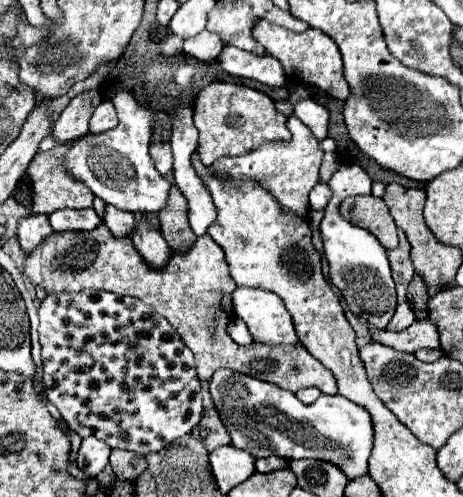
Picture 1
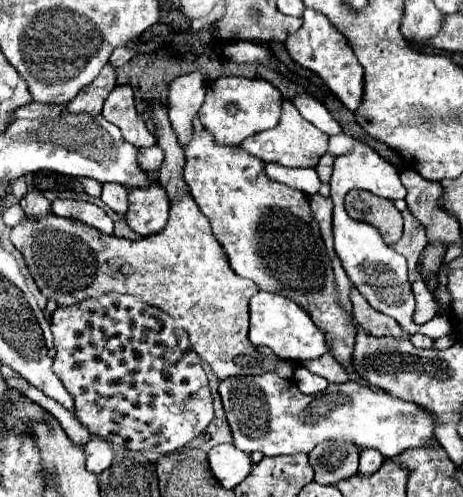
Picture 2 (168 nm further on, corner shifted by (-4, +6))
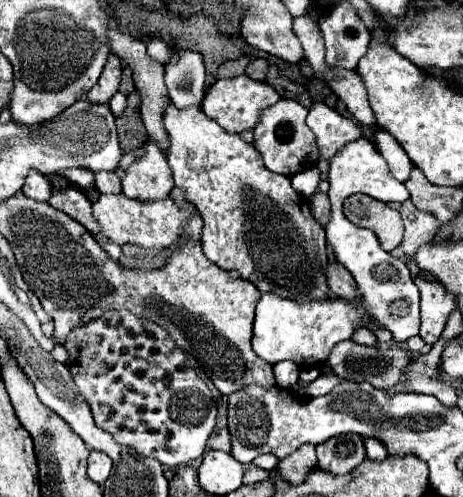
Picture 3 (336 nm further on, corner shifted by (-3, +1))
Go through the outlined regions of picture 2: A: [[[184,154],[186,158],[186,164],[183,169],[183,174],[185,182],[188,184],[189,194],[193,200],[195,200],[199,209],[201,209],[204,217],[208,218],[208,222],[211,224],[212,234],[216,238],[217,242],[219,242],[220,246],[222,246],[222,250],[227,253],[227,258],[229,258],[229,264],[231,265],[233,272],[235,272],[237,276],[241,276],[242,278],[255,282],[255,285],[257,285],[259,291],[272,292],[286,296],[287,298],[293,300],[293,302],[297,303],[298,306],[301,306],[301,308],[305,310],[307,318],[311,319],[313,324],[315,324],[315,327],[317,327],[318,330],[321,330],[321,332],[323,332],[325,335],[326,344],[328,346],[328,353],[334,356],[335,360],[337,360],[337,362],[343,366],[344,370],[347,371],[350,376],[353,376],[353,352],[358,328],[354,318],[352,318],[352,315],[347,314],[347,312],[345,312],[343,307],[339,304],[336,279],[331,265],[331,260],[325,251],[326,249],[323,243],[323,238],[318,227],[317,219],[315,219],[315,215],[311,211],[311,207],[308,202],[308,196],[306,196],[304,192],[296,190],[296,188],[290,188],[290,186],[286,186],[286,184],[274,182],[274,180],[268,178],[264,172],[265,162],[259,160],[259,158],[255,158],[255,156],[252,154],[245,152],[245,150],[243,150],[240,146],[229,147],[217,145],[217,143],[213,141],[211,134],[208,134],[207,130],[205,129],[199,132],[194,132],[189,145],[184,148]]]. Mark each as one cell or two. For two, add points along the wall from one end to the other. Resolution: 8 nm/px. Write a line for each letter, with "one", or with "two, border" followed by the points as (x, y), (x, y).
A: one

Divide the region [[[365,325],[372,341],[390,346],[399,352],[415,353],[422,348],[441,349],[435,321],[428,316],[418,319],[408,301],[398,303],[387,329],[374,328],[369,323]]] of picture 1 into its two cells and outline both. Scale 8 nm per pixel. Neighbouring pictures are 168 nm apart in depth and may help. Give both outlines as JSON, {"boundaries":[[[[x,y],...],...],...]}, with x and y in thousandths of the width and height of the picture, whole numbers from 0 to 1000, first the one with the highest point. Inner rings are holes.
{"boundaries":[[[[881,606],[860,610],[849,642],[842,644],[834,664],[864,668],[888,658],[903,640],[898,638],[896,626]]],[[[924,636],[898,644],[888,658],[864,668],[808,660],[797,650],[788,654],[803,686],[842,696],[862,708],[896,710],[911,700],[952,702],[946,658]]]]}

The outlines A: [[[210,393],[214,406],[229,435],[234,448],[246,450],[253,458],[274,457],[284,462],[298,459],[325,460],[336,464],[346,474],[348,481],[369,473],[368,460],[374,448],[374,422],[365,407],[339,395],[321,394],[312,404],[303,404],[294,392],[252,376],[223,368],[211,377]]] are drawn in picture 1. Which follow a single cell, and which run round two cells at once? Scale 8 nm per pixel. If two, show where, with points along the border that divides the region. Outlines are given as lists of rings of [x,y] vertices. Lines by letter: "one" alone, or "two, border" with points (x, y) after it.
A: one

